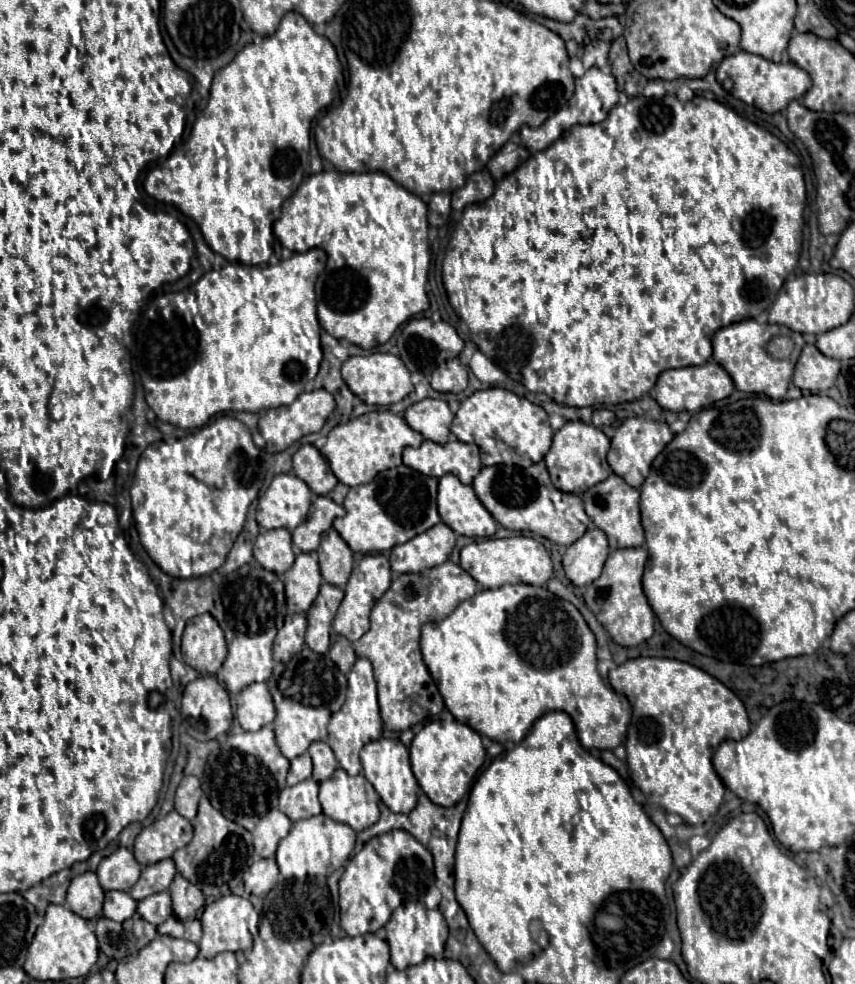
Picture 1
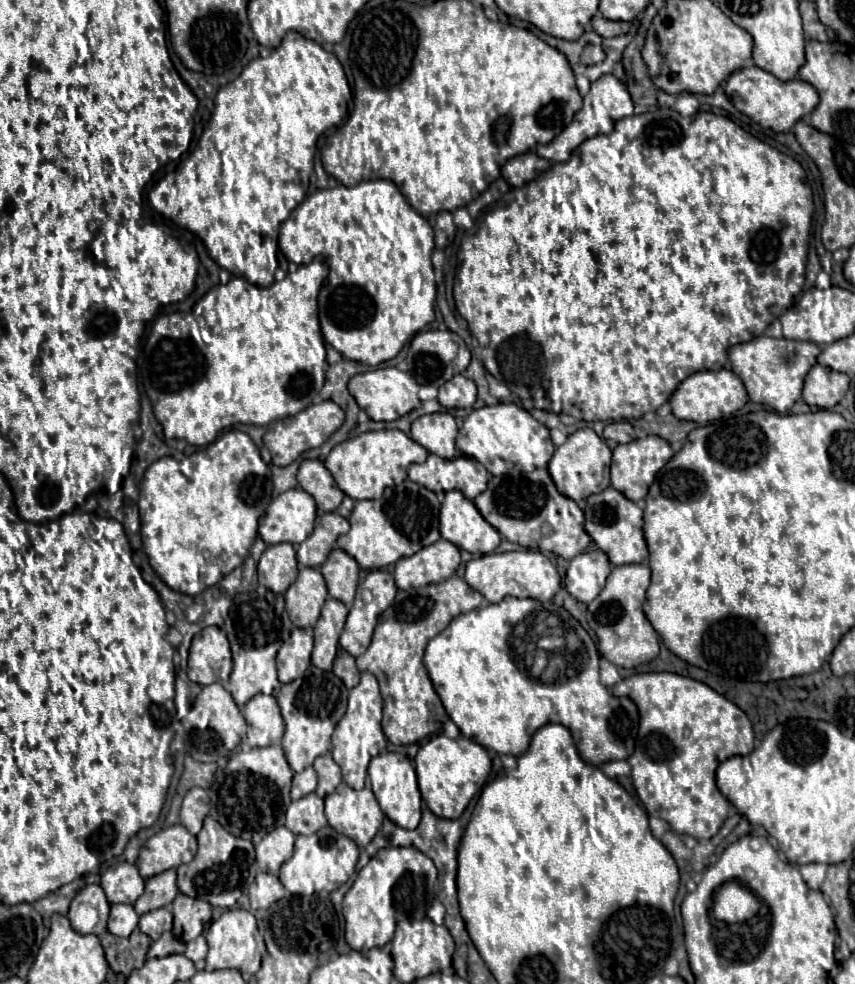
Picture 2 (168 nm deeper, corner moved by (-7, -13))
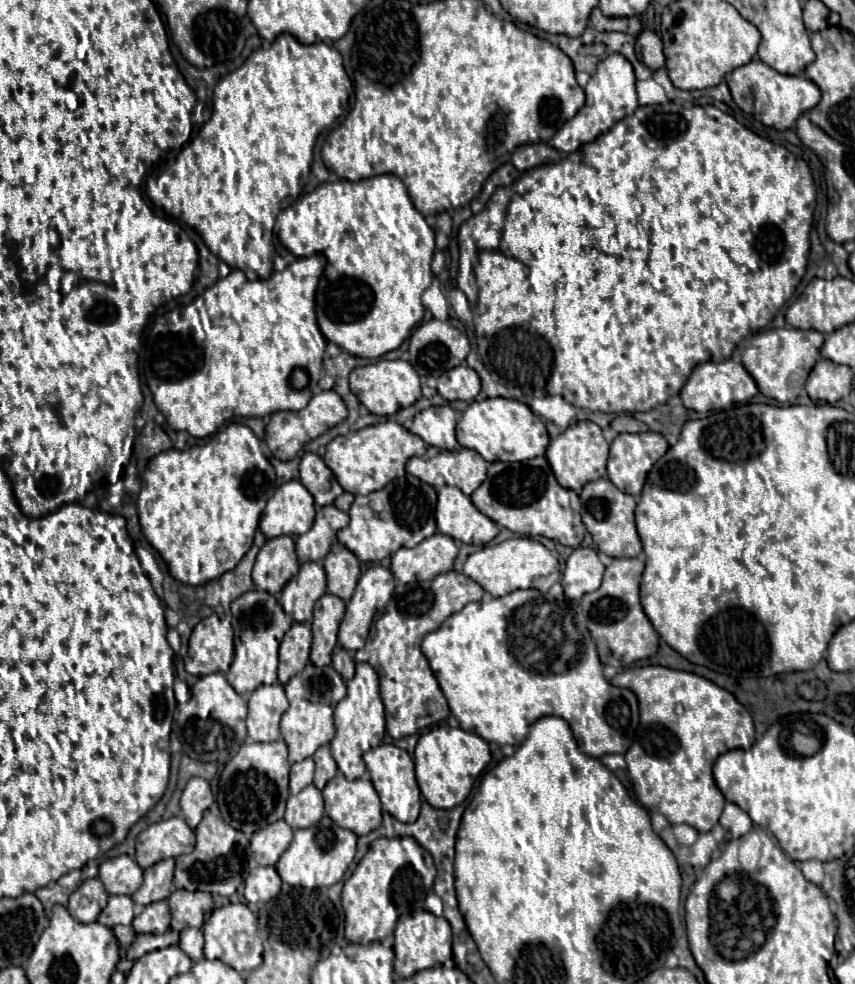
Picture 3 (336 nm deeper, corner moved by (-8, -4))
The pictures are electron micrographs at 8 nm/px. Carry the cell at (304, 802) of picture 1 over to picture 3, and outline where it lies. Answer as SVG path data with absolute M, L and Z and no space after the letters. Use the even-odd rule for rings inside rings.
M309 785L297 795L291 795L287 799L285 821L289 827L293 829L311 827L319 823L321 817L323 817L323 795L315 785Z

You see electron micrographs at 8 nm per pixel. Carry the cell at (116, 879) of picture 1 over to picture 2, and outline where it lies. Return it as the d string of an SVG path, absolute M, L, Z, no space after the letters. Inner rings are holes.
M128 862L108 868L102 874L100 886L104 888L110 904L134 904L144 892L144 880L140 878L138 868Z

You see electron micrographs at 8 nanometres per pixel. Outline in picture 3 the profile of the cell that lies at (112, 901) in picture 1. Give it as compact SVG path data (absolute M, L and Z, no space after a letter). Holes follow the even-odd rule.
M111 895L107 907L99 915L99 923L105 927L115 927L115 925L131 925L135 913L133 913L133 899L127 895Z

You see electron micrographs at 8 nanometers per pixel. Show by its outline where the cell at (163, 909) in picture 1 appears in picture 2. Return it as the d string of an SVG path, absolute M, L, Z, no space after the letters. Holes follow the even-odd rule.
M158 908L140 916L140 932L148 934L152 940L158 940L166 930L172 930L172 912L168 908Z

